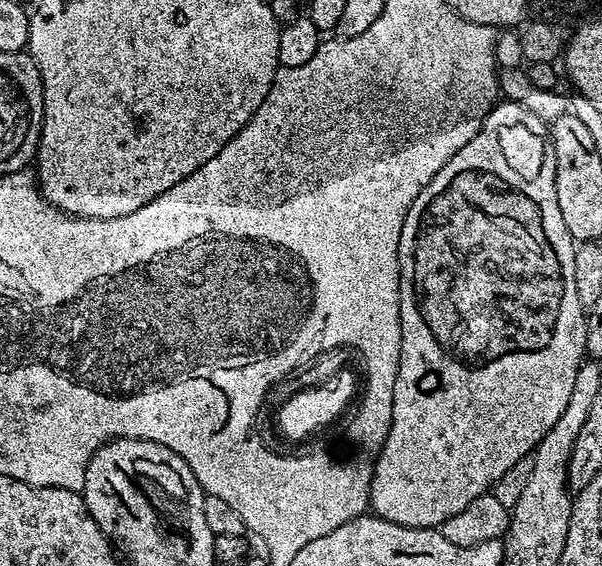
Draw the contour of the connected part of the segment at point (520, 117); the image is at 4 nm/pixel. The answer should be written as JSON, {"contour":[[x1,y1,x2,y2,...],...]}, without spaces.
{"contour":[[497,102,484,118,478,133,474,133,474,137,466,141,466,145,462,145,462,149,458,149,458,153,454,153,454,157,450,157,438,173,434,173,434,181,418,193,402,225,402,237,398,241,402,349,398,377,394,381,394,413,390,433,372,470,368,498,371,514,403,527,439,528,446,517,454,517,454,513,466,509,474,497,489,494,498,477,512,468,520,454,535,451,538,441,550,433,550,428,566,410,566,401,570,401,570,393,574,389,574,377,578,377,578,369,586,359,586,309,578,305,578,293,574,289,576,249,570,229,566,229,566,221,562,221,562,209,558,209,556,158,550,142,549,124,534,117,534,113,522,105]]}

